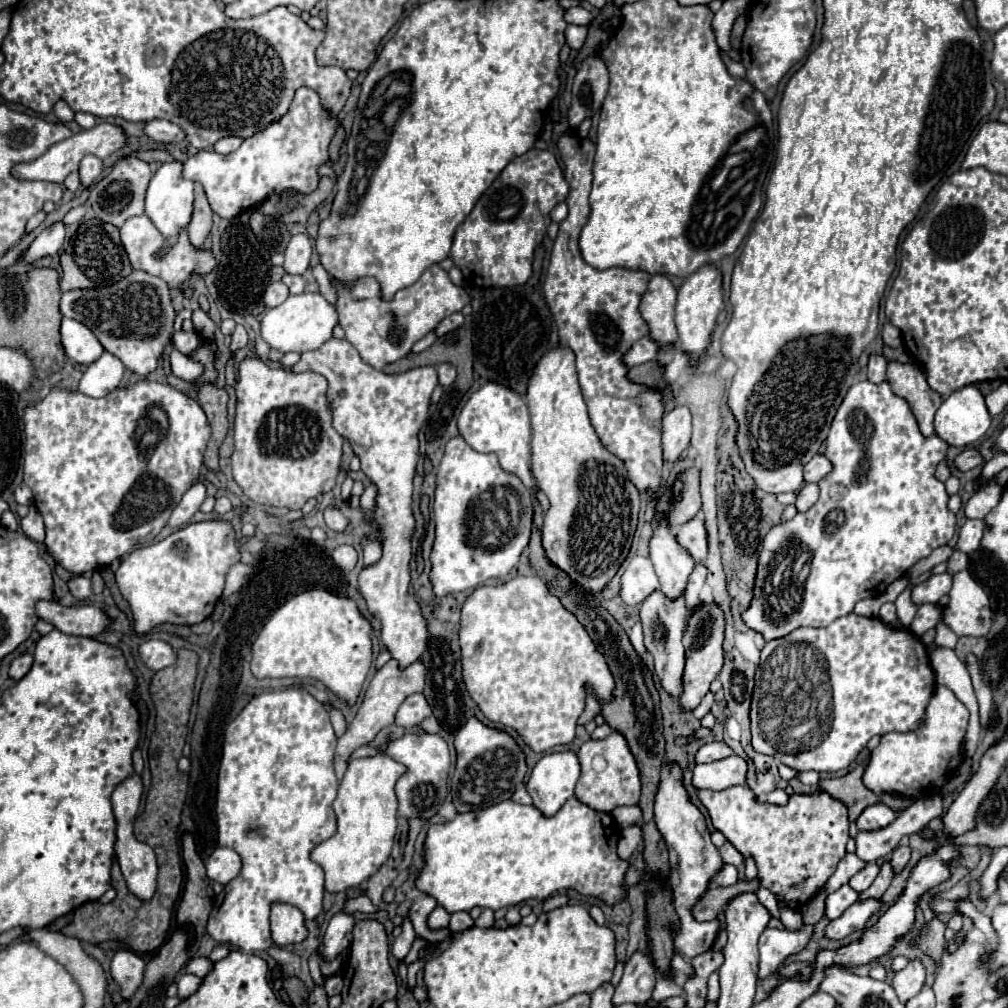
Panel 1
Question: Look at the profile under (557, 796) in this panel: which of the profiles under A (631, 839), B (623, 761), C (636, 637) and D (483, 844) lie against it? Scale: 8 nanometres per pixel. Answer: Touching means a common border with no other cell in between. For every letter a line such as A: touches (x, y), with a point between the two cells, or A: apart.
A: apart
B: touches (580, 772)
C: apart
D: touches (555, 813)

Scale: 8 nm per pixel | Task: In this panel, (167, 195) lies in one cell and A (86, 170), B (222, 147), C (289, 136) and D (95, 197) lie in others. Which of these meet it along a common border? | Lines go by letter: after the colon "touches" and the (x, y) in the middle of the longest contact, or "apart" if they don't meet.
A: apart
B: apart
C: touches (183, 176)
D: touches (146, 190)

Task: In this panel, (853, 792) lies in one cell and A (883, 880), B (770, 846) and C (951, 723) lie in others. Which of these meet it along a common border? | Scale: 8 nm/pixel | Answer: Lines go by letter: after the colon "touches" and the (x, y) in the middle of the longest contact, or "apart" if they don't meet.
A: apart
B: touches (835, 800)
C: touches (863, 783)

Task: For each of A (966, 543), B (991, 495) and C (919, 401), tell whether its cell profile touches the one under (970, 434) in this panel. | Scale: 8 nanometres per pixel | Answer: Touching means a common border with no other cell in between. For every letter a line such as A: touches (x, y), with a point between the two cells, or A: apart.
A: apart
B: apart
C: touches (934, 416)

